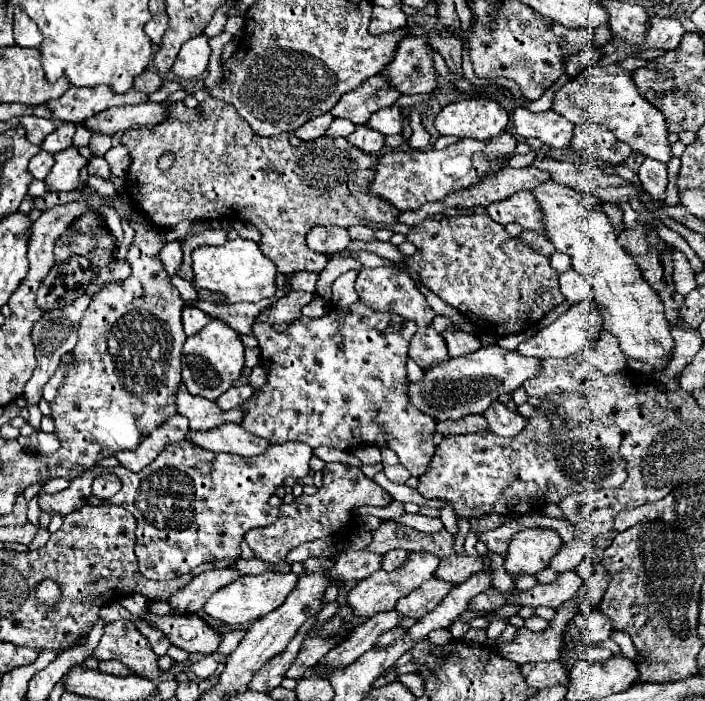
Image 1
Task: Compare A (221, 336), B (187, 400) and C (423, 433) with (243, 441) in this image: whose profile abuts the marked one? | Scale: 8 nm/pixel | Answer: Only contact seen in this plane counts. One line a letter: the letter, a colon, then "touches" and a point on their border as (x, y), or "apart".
A: apart
B: touches (206, 429)
C: touches (254, 433)

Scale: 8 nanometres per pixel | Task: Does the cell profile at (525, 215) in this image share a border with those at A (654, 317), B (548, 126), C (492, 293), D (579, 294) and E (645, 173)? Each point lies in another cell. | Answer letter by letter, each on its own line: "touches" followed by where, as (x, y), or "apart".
A: touches (539, 211)
B: apart
C: touches (493, 219)
D: apart
E: apart

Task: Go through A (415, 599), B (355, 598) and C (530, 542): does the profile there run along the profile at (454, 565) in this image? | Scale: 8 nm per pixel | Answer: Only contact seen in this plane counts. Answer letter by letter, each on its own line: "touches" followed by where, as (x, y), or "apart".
A: touches (443, 580)
B: touches (436, 567)
C: apart

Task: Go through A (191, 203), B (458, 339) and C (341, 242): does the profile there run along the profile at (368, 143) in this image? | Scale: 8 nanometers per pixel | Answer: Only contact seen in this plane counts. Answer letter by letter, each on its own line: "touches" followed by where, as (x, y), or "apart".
A: touches (359, 149)
B: apart
C: apart

